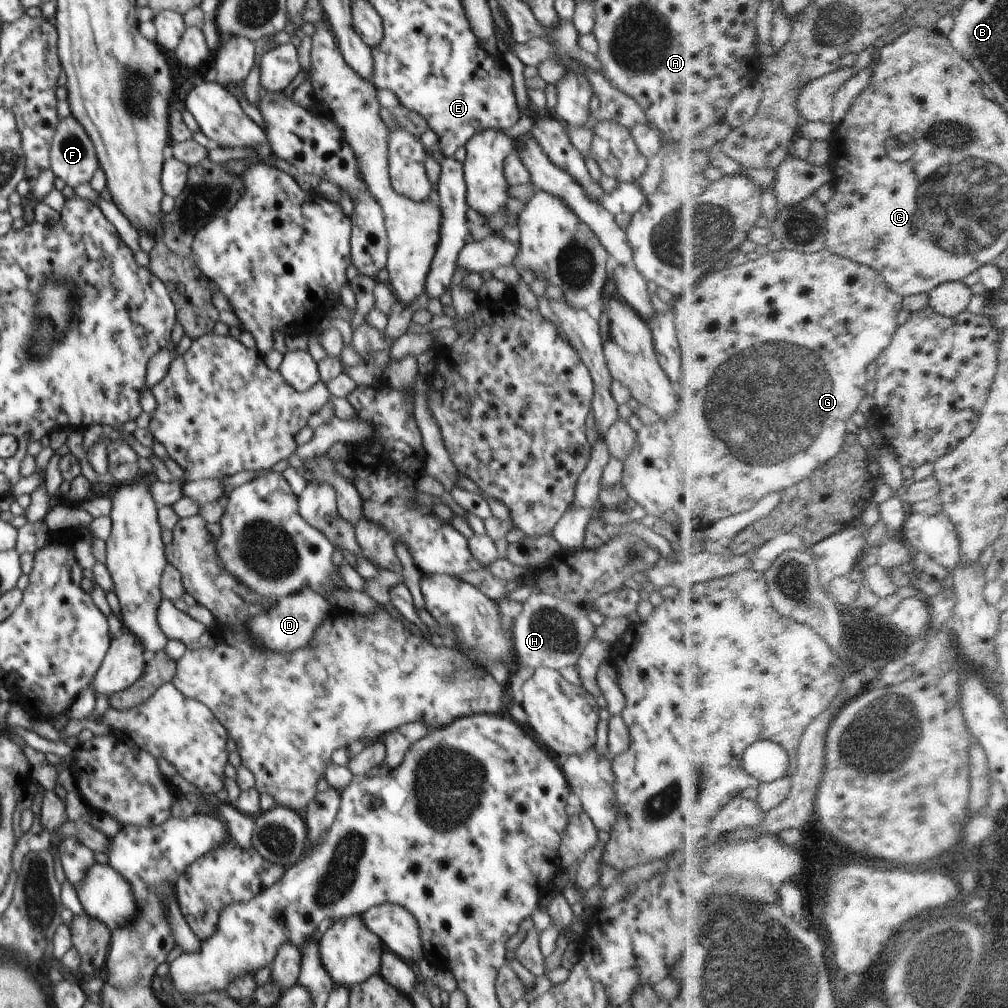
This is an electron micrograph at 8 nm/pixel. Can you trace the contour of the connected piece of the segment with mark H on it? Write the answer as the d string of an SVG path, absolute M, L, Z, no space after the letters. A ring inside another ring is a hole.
M532 592L523 603L522 612L512 620L515 660L535 670L548 667L558 671L565 666L576 666L586 645L594 637L594 629L583 605L554 595Z

